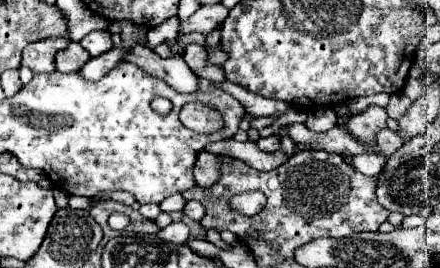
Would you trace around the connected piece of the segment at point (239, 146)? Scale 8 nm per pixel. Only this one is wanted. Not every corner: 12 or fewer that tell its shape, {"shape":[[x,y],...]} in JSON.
{"shape":[[234,138],[210,142],[204,150],[238,158],[256,170],[286,162],[282,150],[262,152],[254,142]]}

